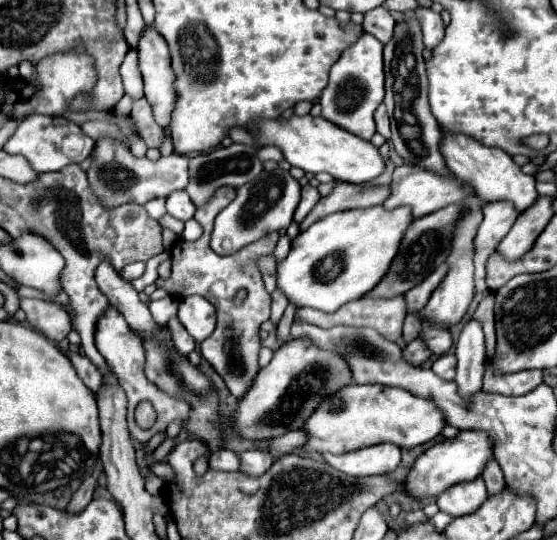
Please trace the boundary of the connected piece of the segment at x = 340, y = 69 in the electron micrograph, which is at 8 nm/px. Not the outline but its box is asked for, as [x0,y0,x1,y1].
[321,33,383,141]

